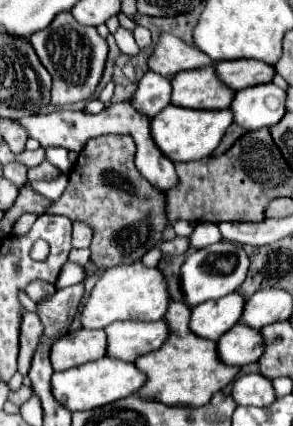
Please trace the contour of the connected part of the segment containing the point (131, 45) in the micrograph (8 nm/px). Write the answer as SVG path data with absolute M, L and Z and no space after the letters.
M120 27L120 29L114 33L114 37L116 37L116 45L118 45L118 49L120 49L124 55L134 57L134 55L138 55L138 53L140 53L140 47L136 45L132 31L128 31L128 29L122 29L122 27Z

